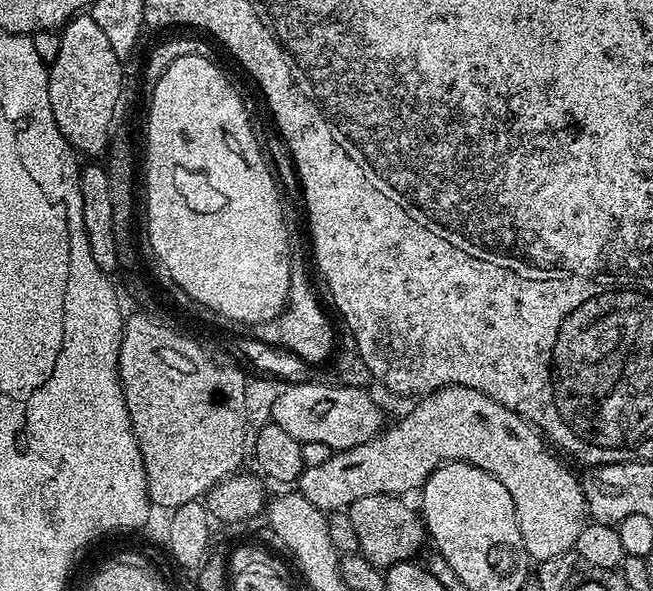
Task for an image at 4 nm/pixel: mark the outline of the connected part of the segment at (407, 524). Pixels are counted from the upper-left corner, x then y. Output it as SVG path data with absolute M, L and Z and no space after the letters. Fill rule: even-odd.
M371 496L370 498L358 498L346 509L350 522L354 524L354 531L360 543L359 555L365 556L374 567L381 570L393 568L396 564L402 564L416 558L423 546L426 544L426 529L423 519L418 515L417 509L408 504L403 504L403 499L394 496Z

